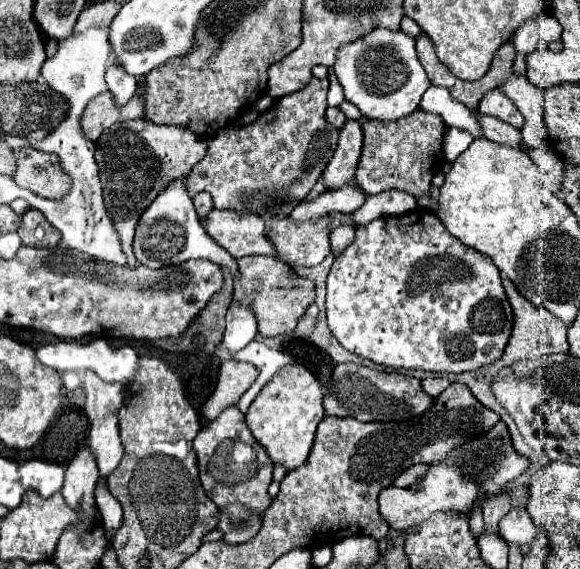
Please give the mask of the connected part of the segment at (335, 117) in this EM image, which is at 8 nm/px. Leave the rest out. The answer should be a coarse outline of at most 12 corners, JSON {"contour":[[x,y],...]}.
{"contour":[[329,107],[325,113],[327,123],[341,129],[347,117],[339,107]]}

